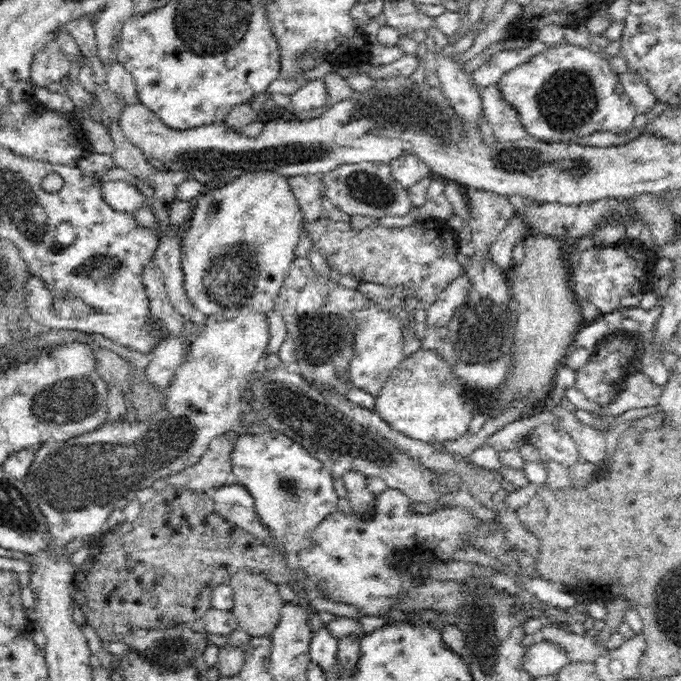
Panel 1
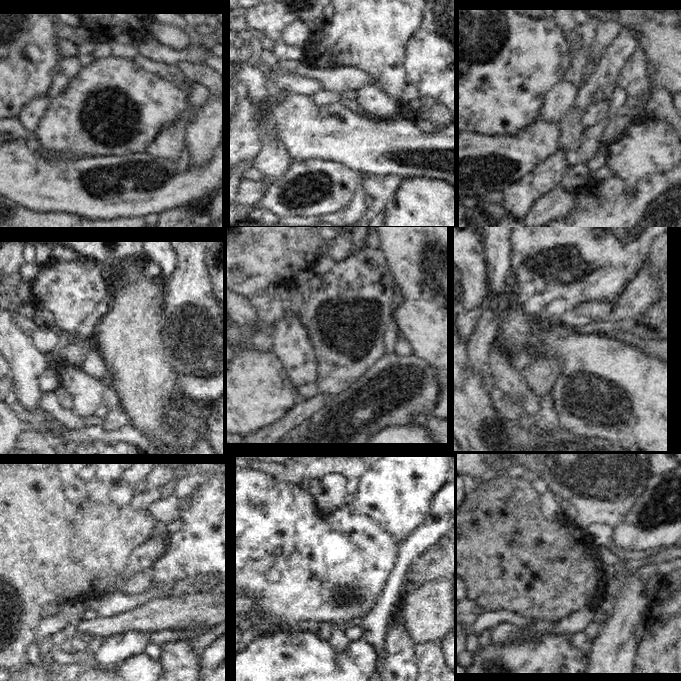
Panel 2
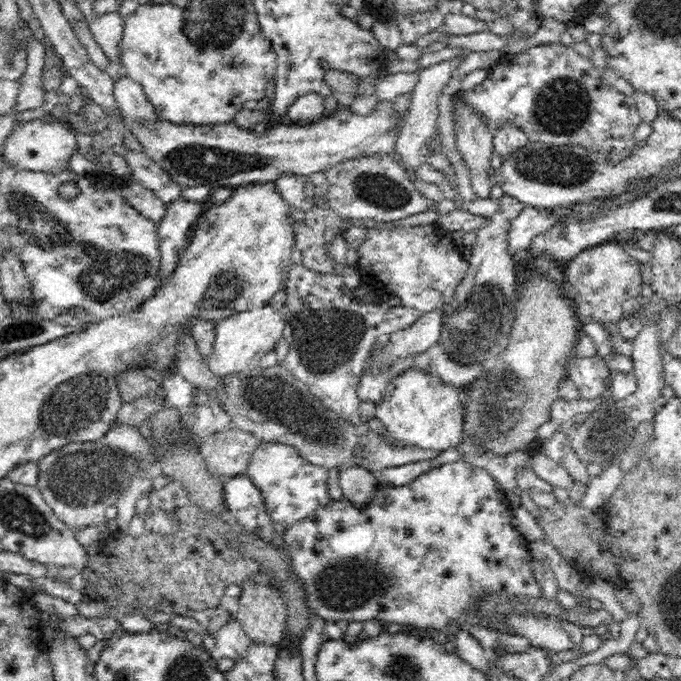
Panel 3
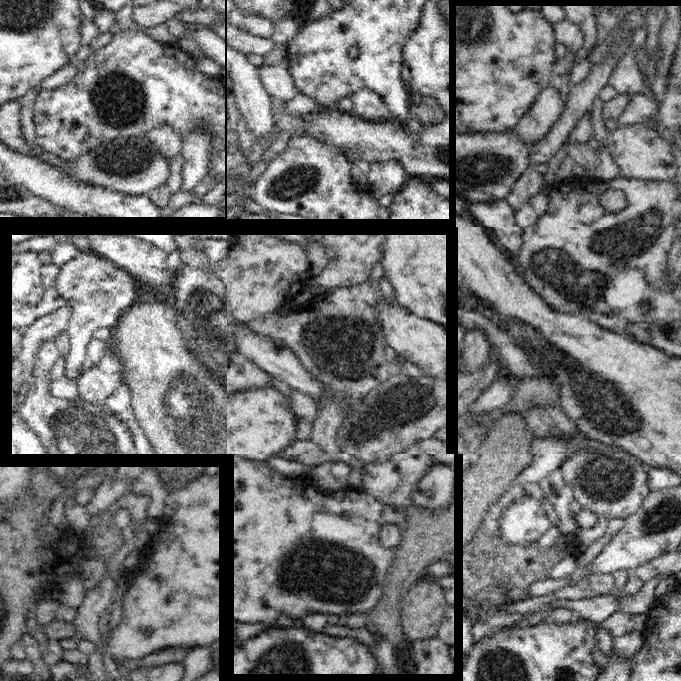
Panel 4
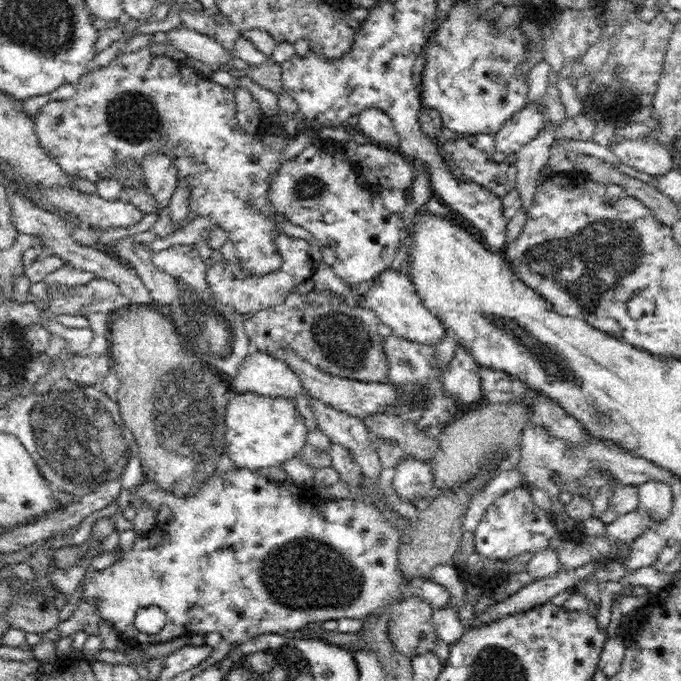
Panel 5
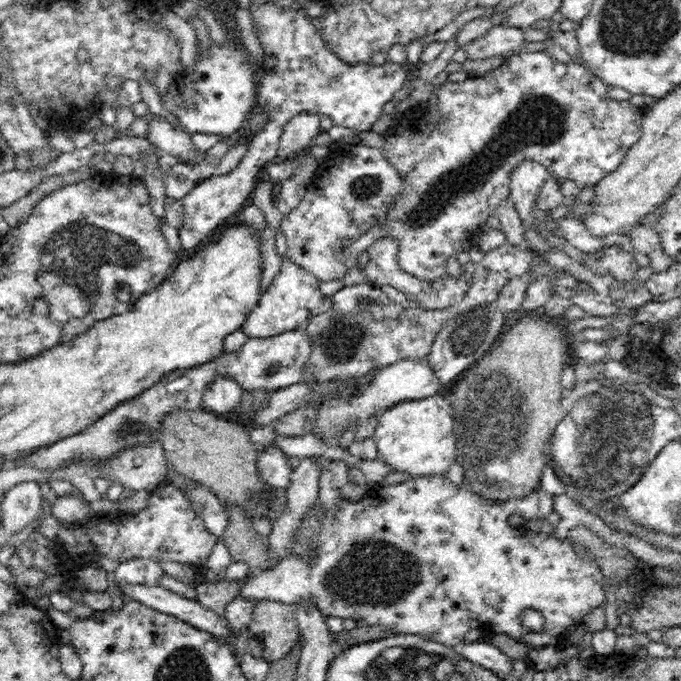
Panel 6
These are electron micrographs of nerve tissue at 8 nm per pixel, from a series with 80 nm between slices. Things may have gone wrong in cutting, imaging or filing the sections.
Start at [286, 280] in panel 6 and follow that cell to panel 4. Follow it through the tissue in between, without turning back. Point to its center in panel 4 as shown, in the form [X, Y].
[419, 340]

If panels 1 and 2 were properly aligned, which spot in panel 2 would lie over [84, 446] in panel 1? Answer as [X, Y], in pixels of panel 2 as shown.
[582, 443]

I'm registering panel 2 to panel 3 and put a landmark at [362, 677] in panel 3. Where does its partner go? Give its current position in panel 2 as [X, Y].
[327, 679]

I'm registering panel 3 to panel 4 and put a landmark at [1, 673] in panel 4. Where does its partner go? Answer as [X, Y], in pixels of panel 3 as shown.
[671, 660]

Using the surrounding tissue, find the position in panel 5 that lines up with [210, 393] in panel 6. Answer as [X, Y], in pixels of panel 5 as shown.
[470, 393]

